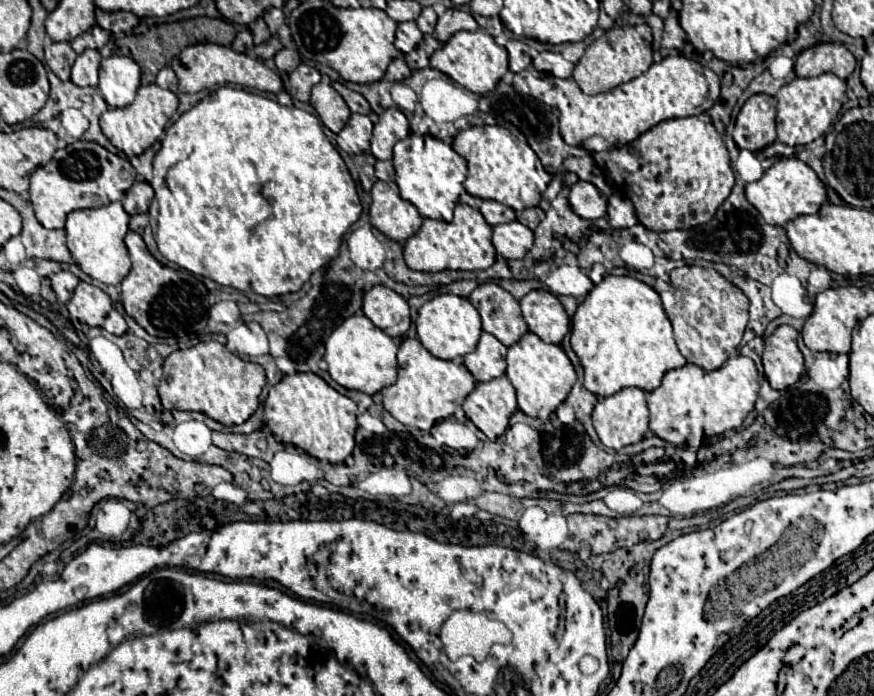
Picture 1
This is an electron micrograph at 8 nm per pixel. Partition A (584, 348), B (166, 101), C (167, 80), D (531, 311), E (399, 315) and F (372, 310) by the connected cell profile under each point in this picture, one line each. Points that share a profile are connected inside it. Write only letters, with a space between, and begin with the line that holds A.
A
B
C
D
E F

